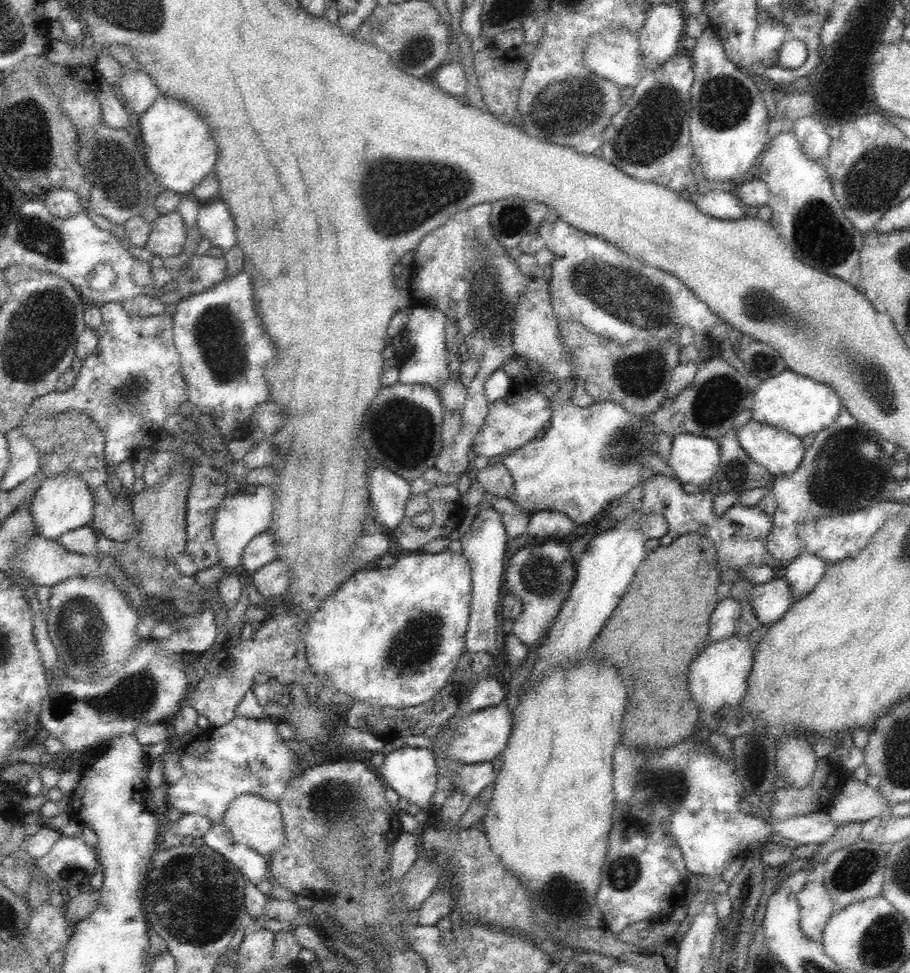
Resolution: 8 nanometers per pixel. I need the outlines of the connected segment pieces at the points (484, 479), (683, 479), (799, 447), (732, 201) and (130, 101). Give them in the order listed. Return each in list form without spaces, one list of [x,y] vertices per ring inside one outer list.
[[[503,462],[488,464],[480,469],[476,481],[482,485],[484,492],[498,499],[513,500],[514,498],[514,480]]]
[[[689,432],[676,434],[667,464],[683,485],[707,487],[720,464],[720,443]]]
[[[754,419],[739,428],[737,440],[757,465],[776,477],[792,474],[807,449],[802,437]]]
[[[710,189],[706,193],[697,192],[690,200],[700,212],[722,220],[738,220],[748,212],[733,191]]]
[[[124,69],[122,75],[124,76],[122,76],[118,85],[119,95],[125,104],[126,110],[132,112],[132,114],[138,114],[138,117],[140,117],[161,95],[159,89],[152,78],[141,70],[133,72]]]

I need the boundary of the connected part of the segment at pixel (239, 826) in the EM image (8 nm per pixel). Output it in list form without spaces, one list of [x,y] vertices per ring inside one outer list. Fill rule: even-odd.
[[[240,794],[227,806],[222,824],[232,835],[233,840],[252,848],[258,854],[272,854],[286,840],[282,813],[277,802],[266,800],[259,794]]]

